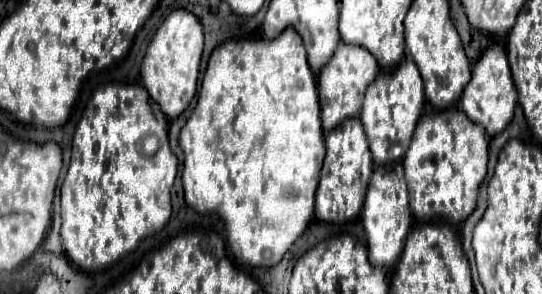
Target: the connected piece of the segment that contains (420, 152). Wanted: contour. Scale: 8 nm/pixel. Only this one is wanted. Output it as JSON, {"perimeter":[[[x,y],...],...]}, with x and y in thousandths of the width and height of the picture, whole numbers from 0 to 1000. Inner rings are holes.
{"perimeter":[[[841,367],[786,381],[768,422],[760,483],[742,537],[756,707],[771,748],[849,762],[871,728],[882,639],[900,578],[900,456]]]}

